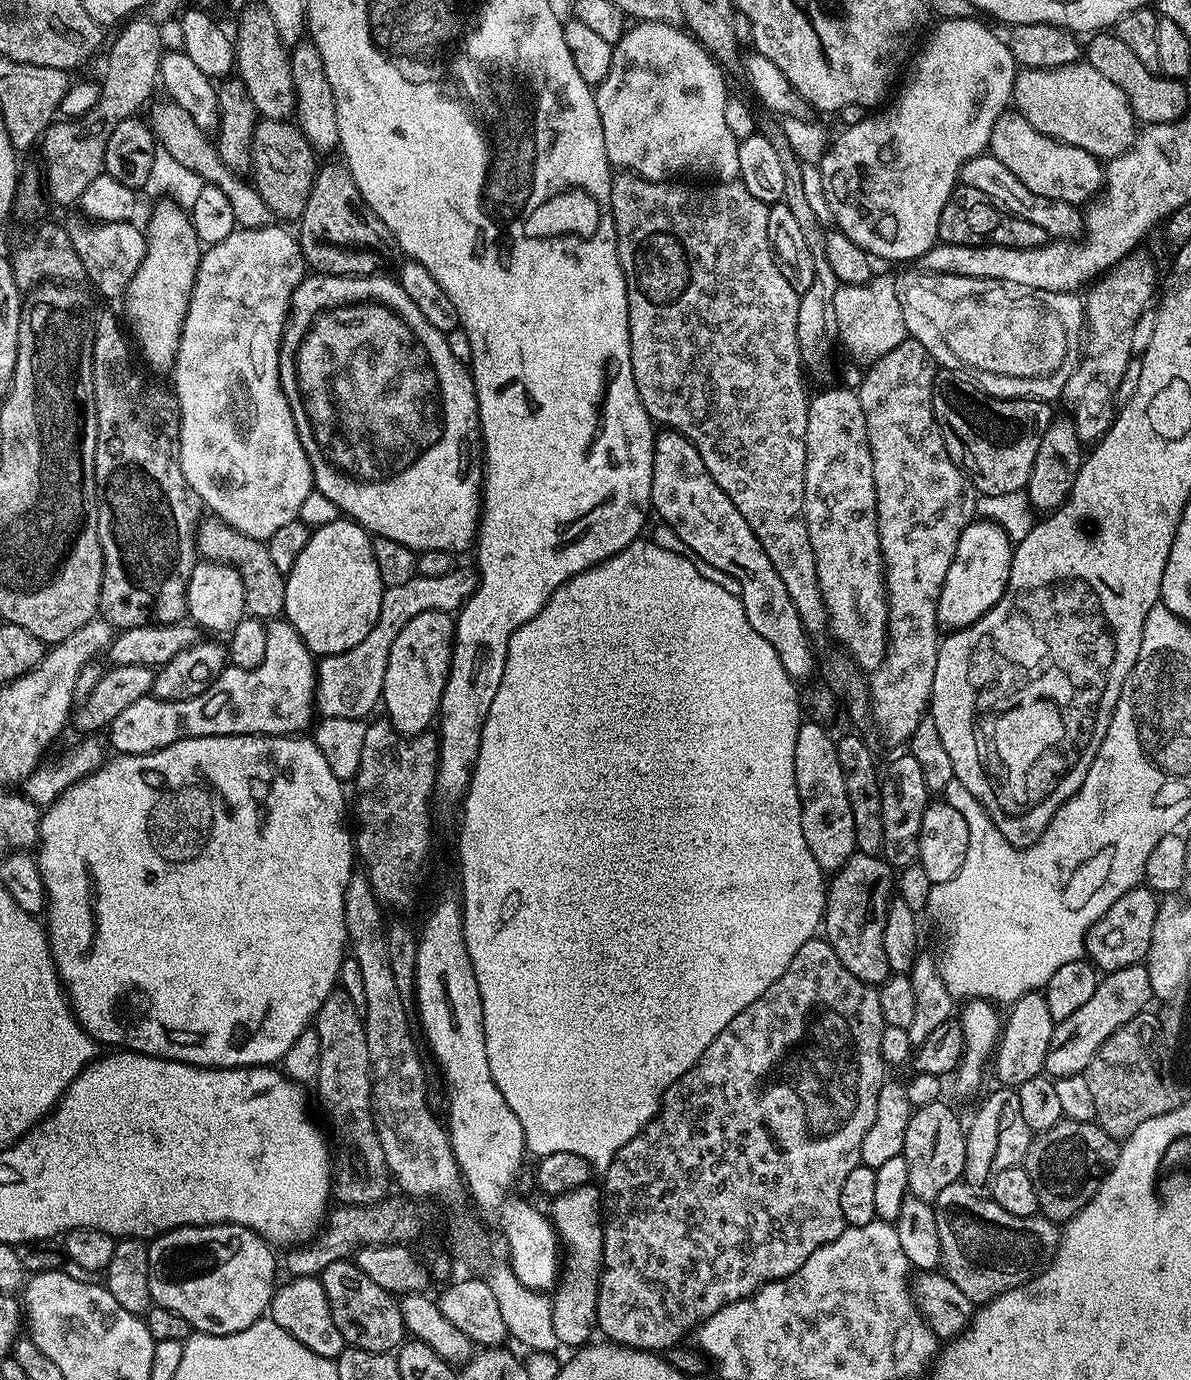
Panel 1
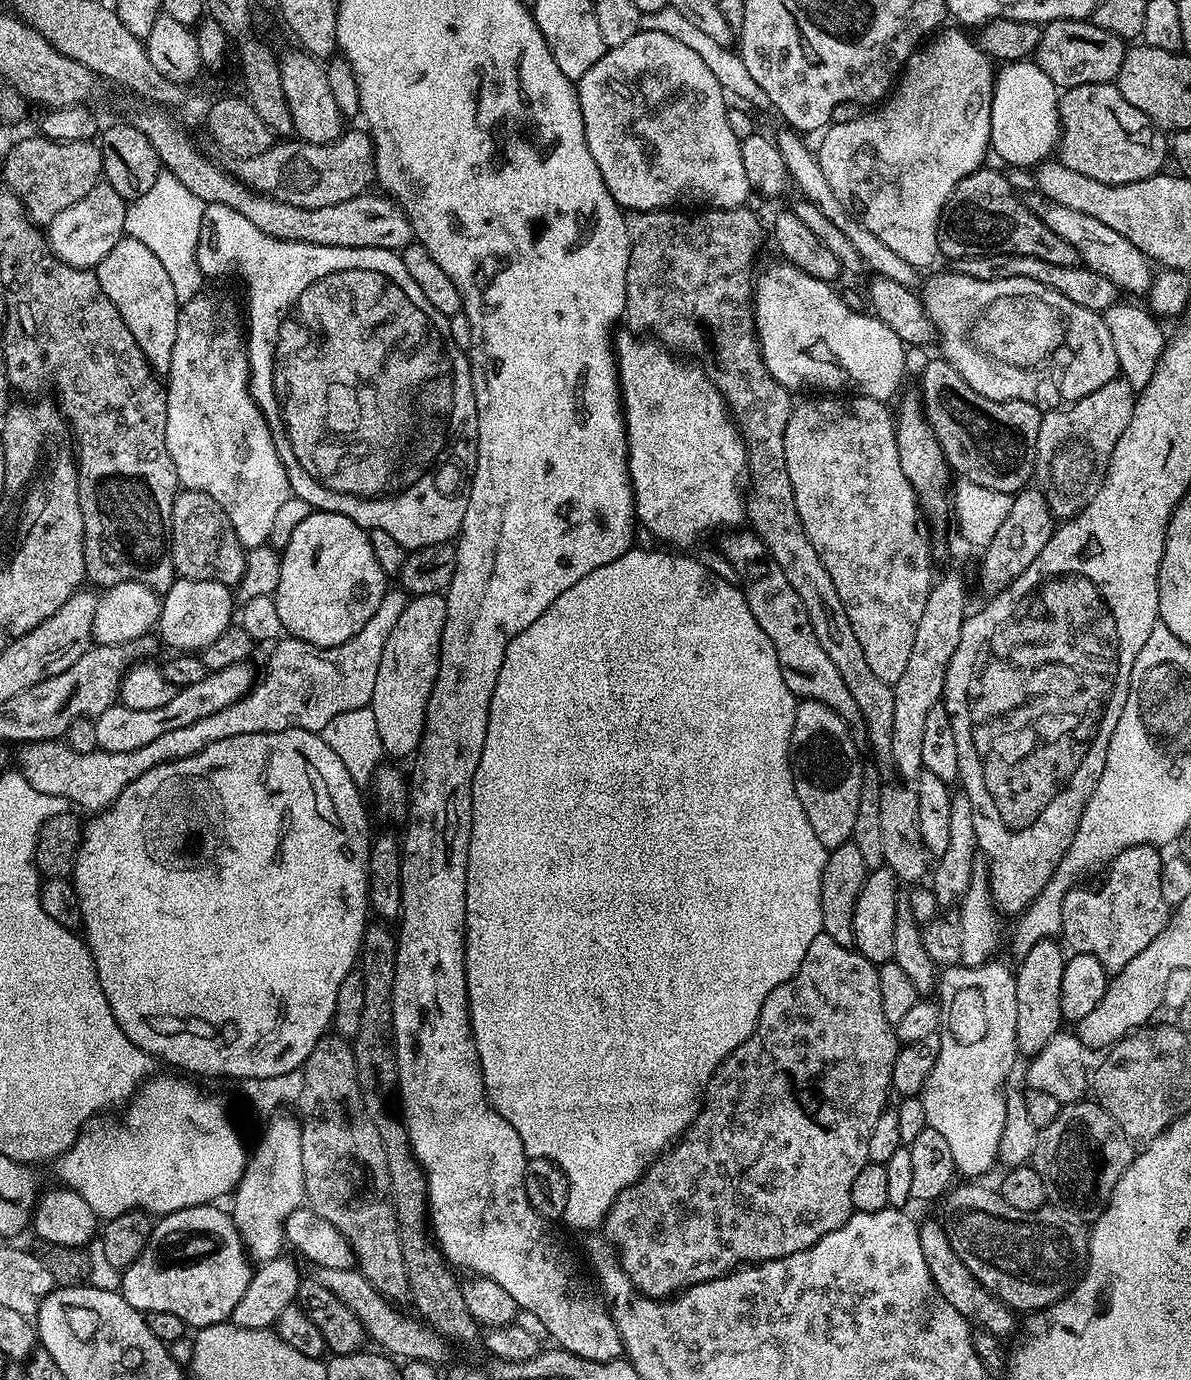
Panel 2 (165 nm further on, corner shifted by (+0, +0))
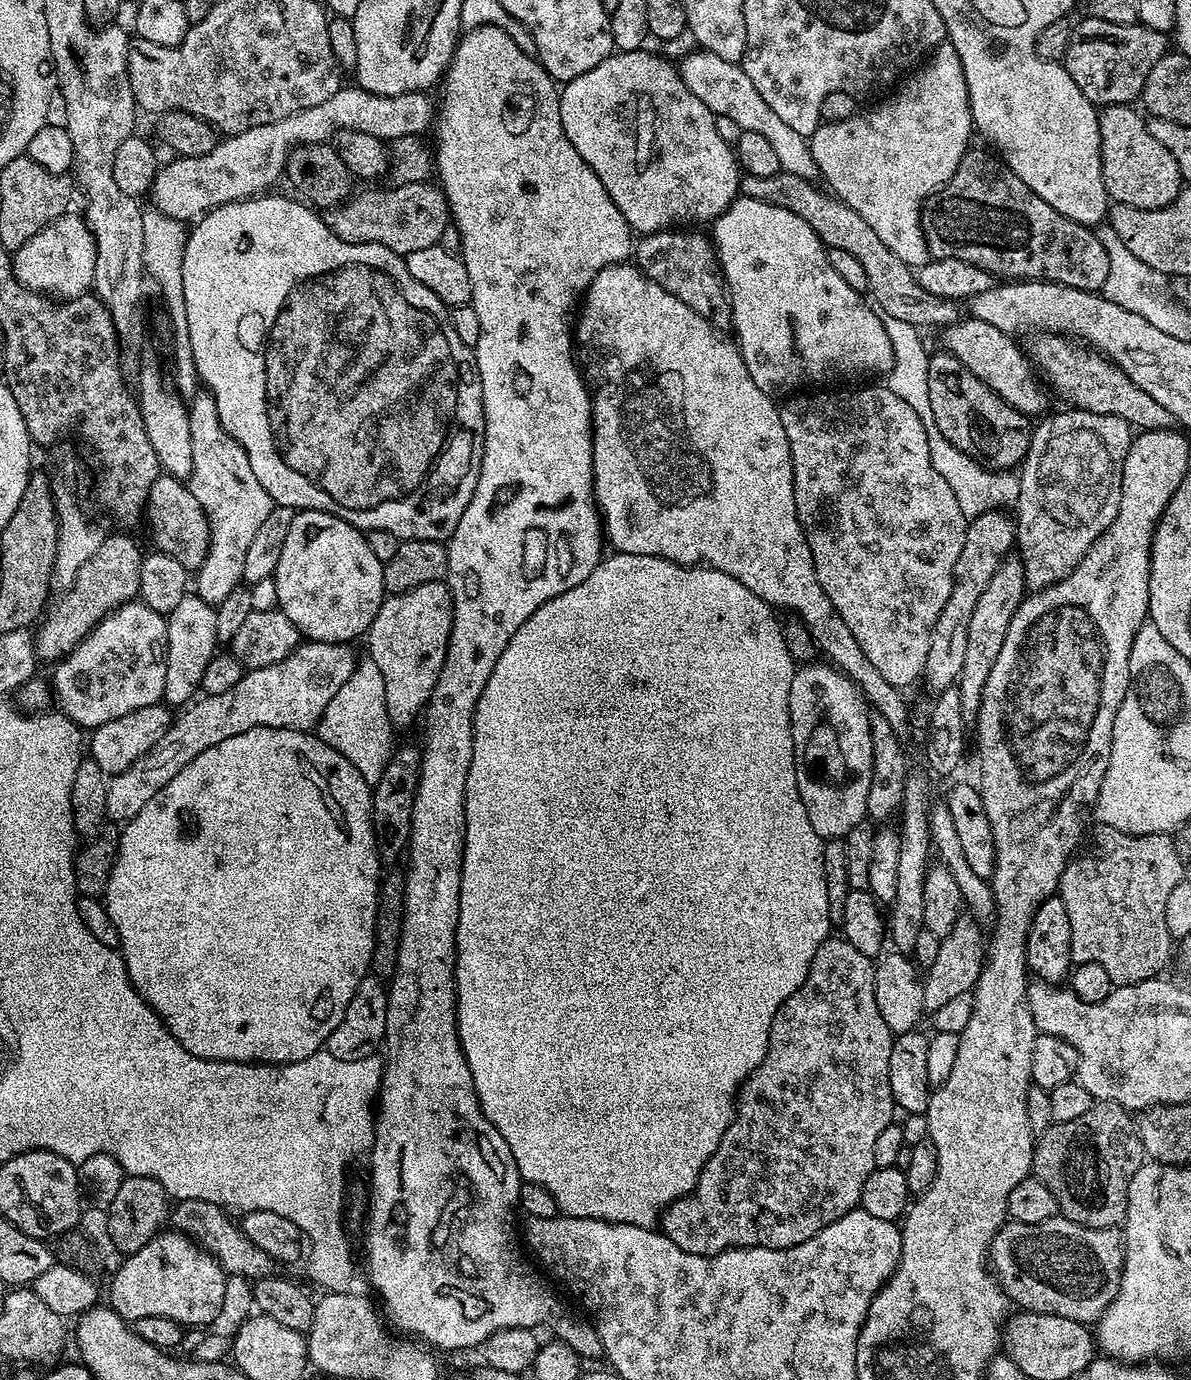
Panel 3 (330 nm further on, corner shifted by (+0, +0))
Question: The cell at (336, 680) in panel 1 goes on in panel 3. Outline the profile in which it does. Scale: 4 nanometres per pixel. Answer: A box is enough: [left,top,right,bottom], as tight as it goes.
[107,640,358,822]

